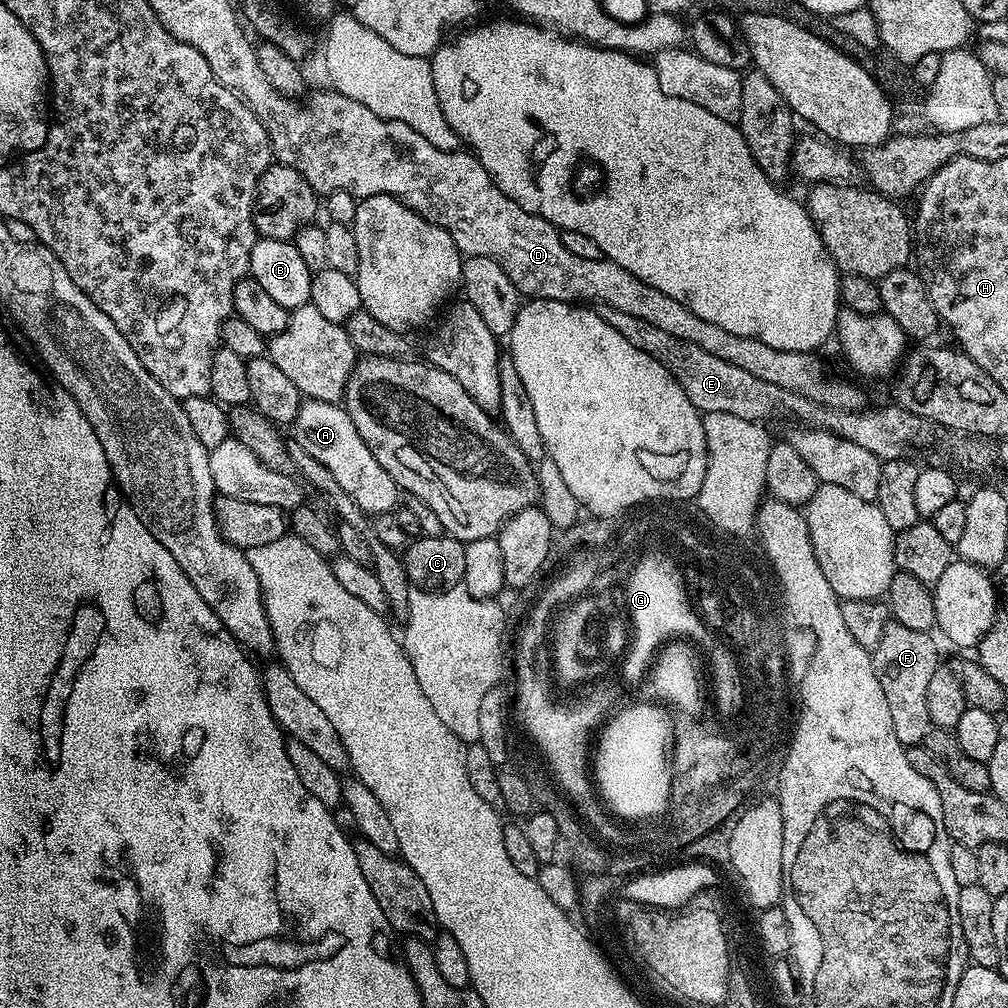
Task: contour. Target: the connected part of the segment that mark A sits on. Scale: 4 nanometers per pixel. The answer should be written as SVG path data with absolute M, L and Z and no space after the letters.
M305 399L298 410L294 431L294 440L334 474L339 486L354 498L354 502L358 502L369 517L391 513L397 507L396 499L402 496L401 489L397 488L394 478L378 466L378 458L370 454L370 446L362 442L358 430L354 430L350 414L340 404Z

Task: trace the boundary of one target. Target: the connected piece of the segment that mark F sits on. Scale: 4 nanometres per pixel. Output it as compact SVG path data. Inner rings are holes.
M890 622L878 646L870 654L878 686L882 686L882 694L886 694L886 706L890 706L894 734L898 734L898 742L905 746L923 745L926 734L932 728L926 707L926 690L934 670L942 663L942 656L932 638L922 630L910 630L910 626Z

